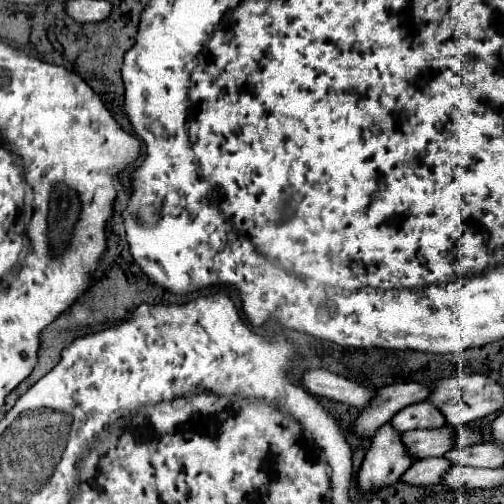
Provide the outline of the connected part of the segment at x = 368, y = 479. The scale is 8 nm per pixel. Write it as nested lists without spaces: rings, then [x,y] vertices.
[[[385,423],[373,435],[371,449],[359,469],[359,489],[369,491],[371,487],[397,483],[411,465],[413,459],[401,441],[401,433],[391,423]]]

